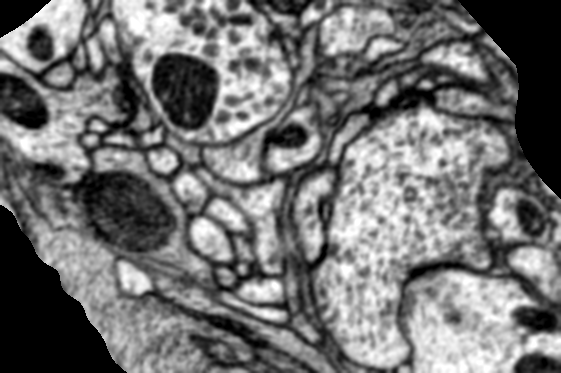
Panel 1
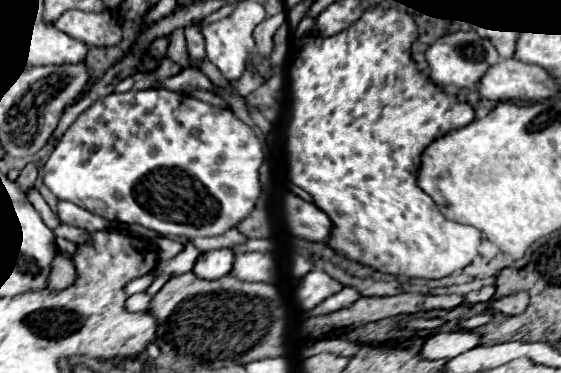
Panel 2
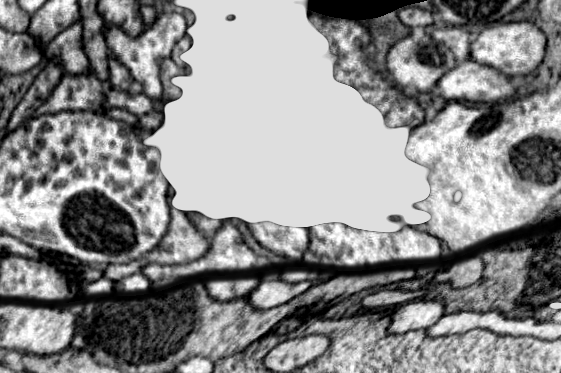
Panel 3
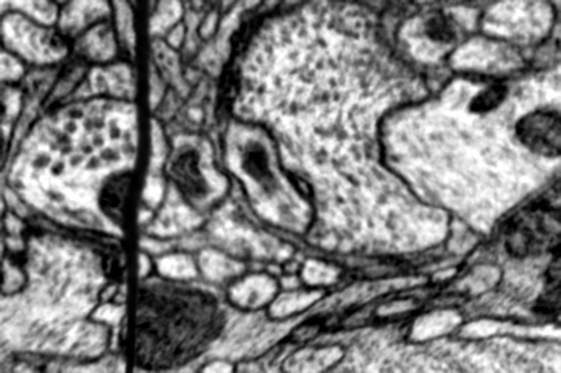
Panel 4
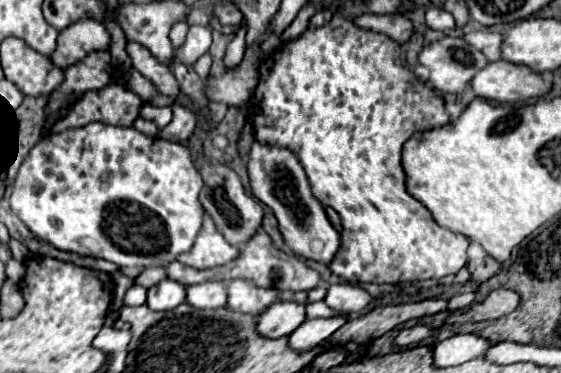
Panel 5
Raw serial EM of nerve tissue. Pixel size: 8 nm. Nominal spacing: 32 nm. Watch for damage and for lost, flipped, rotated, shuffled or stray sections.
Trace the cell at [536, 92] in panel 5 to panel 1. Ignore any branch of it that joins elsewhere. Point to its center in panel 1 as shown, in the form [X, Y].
[539, 267]

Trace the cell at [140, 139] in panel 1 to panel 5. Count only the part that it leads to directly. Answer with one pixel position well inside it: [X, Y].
[138, 296]

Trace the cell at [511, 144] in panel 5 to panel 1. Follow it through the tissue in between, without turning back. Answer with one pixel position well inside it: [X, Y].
[484, 341]

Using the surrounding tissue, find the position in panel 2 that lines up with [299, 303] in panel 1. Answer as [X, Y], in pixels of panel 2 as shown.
[348, 274]

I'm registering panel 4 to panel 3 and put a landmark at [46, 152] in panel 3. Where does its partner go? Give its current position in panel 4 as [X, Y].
[78, 135]

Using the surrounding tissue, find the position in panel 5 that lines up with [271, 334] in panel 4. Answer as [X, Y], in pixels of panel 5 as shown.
[290, 361]

